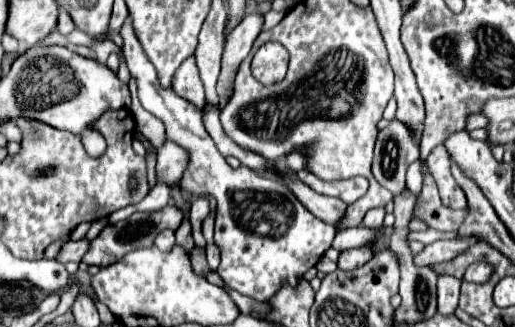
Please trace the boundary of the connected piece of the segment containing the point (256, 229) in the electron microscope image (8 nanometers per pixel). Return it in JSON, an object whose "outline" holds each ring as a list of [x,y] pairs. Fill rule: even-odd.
{"outline":[[[130,19],[124,21],[124,25],[120,27],[120,35],[124,39],[122,45],[122,53],[124,59],[128,63],[130,73],[136,77],[138,81],[138,99],[142,103],[142,107],[146,111],[150,111],[152,115],[156,115],[164,125],[166,125],[166,137],[170,141],[180,143],[186,153],[188,153],[188,169],[184,171],[184,177],[178,185],[180,191],[192,193],[194,197],[214,197],[216,199],[216,227],[214,227],[214,243],[220,249],[220,267],[218,267],[218,275],[224,279],[226,285],[230,285],[232,289],[236,289],[242,295],[248,295],[256,301],[268,301],[268,297],[272,297],[272,293],[280,291],[280,285],[284,285],[284,281],[288,281],[288,285],[296,285],[298,279],[310,269],[314,267],[320,257],[330,249],[332,239],[336,235],[334,225],[328,225],[324,221],[320,221],[318,217],[314,217],[290,191],[288,187],[284,187],[280,181],[276,181],[274,177],[268,175],[260,175],[244,165],[240,165],[238,169],[232,169],[224,157],[220,155],[220,151],[216,149],[212,137],[206,133],[204,125],[202,125],[202,111],[196,109],[192,103],[184,101],[182,97],[178,97],[174,91],[164,91],[160,89],[160,83],[156,79],[156,69],[150,65],[150,61],[146,61],[146,55],[134,35],[132,23]]]}

